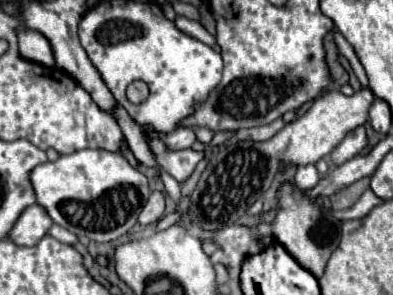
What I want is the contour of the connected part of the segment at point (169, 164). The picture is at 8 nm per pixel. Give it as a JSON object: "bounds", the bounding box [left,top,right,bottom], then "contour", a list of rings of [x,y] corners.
{"bounds":[147,137,203,183],"contour":[[[147,137],[147,143],[149,143],[159,167],[165,169],[179,183],[183,183],[193,173],[195,165],[203,159],[203,153],[197,153],[193,149],[179,149],[179,151],[169,149],[165,145],[165,141],[159,137]]]}

